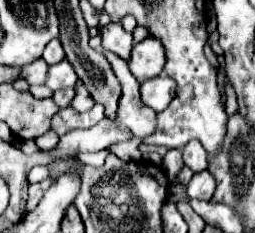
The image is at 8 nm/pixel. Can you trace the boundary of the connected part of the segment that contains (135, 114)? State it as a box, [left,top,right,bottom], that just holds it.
[103,51,157,139]

